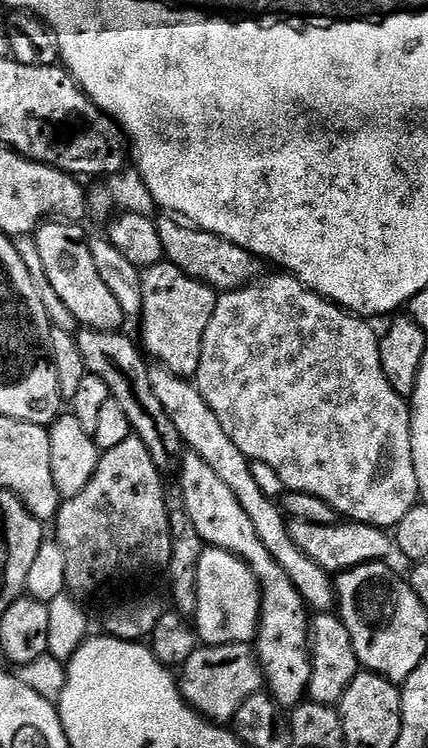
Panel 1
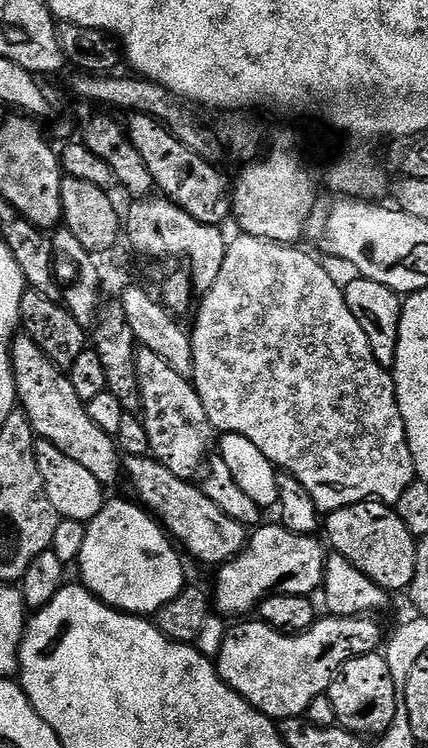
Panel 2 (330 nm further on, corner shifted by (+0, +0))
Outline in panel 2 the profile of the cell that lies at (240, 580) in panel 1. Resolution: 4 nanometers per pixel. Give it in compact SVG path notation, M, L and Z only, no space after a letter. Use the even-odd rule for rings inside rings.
M276 523L277 525L266 524L257 527L249 535L248 543L245 544L242 551L233 560L227 560L225 564L219 565L217 572L220 573L216 576L214 608L219 615L225 618L231 618L231 616L240 616L236 618L247 617L249 614L255 613L263 600L273 594L278 596L282 594L298 594L299 596L311 597L313 595L312 591L315 588L317 591L323 585L324 562L326 559L325 545L323 543L320 545L315 540L317 538L315 535L291 532L289 528L285 528L279 523Z

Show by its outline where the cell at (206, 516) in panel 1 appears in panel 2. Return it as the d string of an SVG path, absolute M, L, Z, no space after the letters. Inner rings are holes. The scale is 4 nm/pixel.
M143 346L136 349L136 377L140 387L140 406L144 429L148 435L149 453L162 466L166 466L170 474L191 481L192 475L203 466L204 459L206 464L208 451L213 451L218 436L206 416L193 381L180 376L178 370L170 370L170 365L158 358L154 350Z

